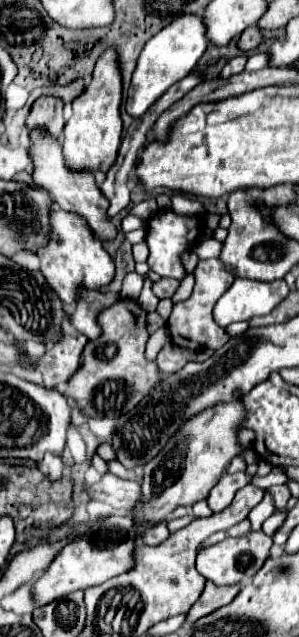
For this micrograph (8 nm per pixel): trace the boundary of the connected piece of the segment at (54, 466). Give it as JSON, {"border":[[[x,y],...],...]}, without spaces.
{"border":[[[46,454],[46,458],[42,458],[42,462],[38,462],[36,466],[46,478],[60,478],[62,472],[64,472],[62,460],[58,456],[54,456],[54,454]]]}

